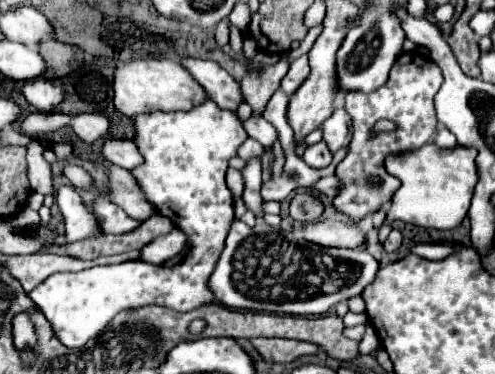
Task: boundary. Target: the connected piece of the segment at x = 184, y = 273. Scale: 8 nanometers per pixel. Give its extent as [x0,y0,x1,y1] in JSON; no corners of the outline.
[28,98,248,348]

